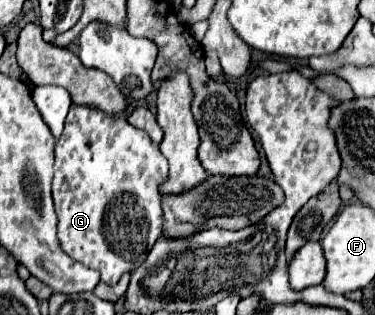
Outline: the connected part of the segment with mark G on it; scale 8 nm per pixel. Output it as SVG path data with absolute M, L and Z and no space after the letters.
M72 106L66 116L66 128L64 128L60 140L56 142L56 162L54 162L54 180L52 180L52 198L54 198L56 216L58 216L58 240L62 244L62 250L68 256L72 256L76 262L98 270L102 276L102 282L106 282L108 286L114 286L124 272L136 270L144 262L146 254L150 252L150 248L162 234L162 208L160 208L158 186L160 186L160 182L164 182L168 178L166 172L168 172L168 162L162 156L158 144L154 144L146 132L132 128L124 116L110 116L110 114L104 114L102 110L88 108L88 106Z

